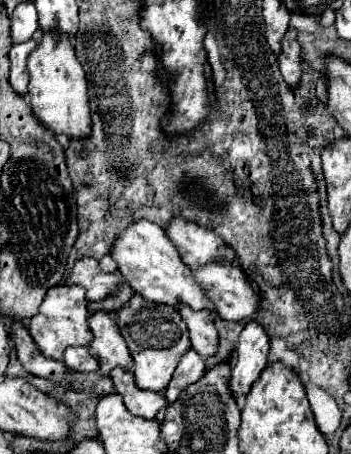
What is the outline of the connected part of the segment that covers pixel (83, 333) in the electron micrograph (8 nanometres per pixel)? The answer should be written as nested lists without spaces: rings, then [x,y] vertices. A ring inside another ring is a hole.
[[[57,285],[51,287],[45,301],[41,303],[39,313],[29,319],[27,329],[41,349],[45,357],[51,359],[63,359],[65,365],[71,371],[97,371],[97,359],[89,355],[87,347],[91,343],[91,329],[89,329],[89,311],[87,311],[87,299],[85,299],[85,289],[81,287],[71,287],[71,285]],[[83,345],[83,347],[79,347]],[[65,351],[65,357],[63,357]]]

